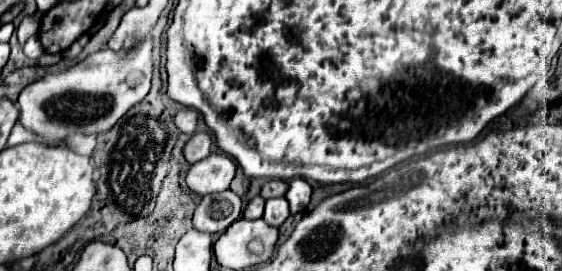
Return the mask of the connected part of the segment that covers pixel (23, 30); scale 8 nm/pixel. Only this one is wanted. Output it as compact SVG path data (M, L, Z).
M25 17L25 19L22 20L21 25L17 28L19 43L24 45L33 33L37 33L37 25L35 25L35 21L29 21L29 17Z

